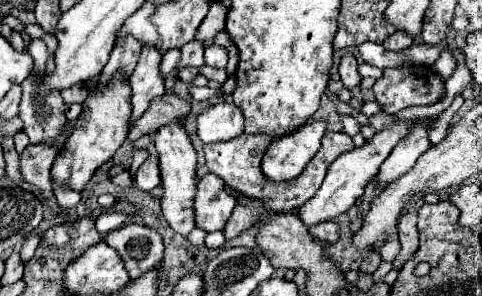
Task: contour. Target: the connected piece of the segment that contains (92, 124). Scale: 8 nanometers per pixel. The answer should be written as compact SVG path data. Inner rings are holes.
M117 79L117 83L109 83L105 91L97 85L87 85L89 97L83 103L83 113L77 123L77 131L67 139L65 147L59 151L53 167L51 167L51 181L59 185L67 185L75 191L83 191L93 173L107 163L121 143L127 139L129 133L129 115L131 115L131 91L127 79Z

